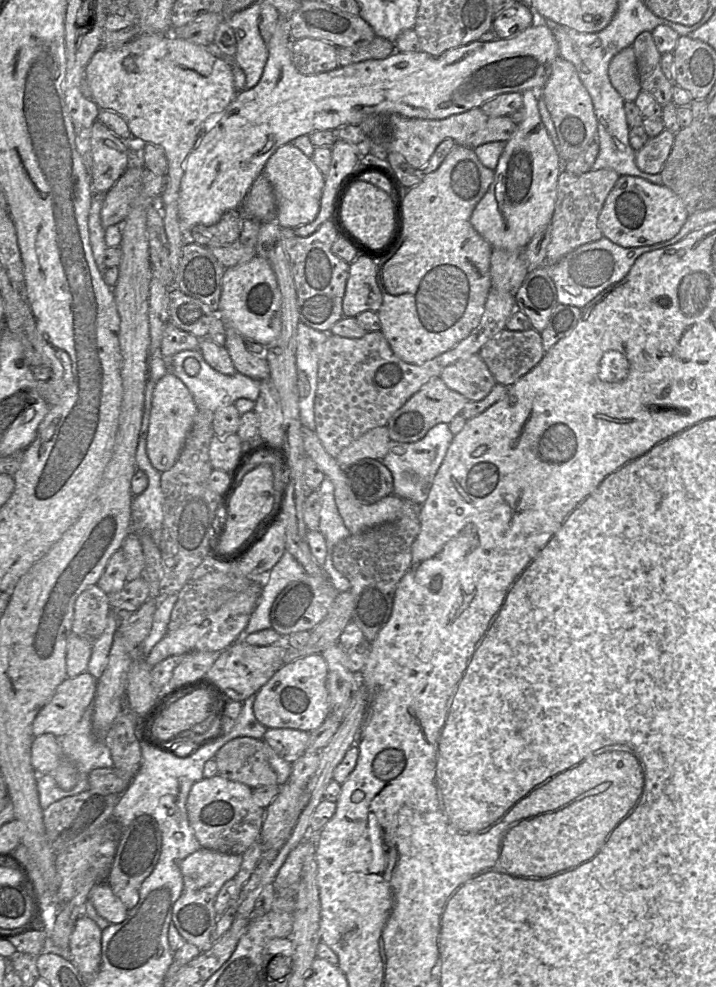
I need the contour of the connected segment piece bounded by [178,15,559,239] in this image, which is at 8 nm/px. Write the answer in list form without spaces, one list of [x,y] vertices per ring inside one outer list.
[[[279,15],[273,36],[267,44],[268,59],[259,82],[251,89],[237,92],[223,113],[215,114],[205,121],[198,143],[186,158],[178,197],[181,231],[189,239],[189,232],[195,225],[213,225],[226,211],[240,208],[270,156],[298,136],[319,130],[337,130],[345,125],[358,126],[367,116],[380,113],[441,120],[480,108],[488,100],[504,93],[541,90],[550,75],[553,61],[559,56],[556,39],[544,20],[537,17],[535,24],[515,37],[489,42],[477,40],[449,49],[439,56],[422,51],[395,51],[385,59],[370,59],[339,66],[329,72],[304,75],[298,72],[291,59],[290,18]]]

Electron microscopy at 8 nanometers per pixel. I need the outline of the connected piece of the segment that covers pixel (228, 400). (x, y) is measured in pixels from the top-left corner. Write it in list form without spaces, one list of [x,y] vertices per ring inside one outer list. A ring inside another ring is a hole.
[[[199,349],[183,350],[170,359],[169,372],[178,377],[190,391],[198,409],[208,410],[213,413],[220,407],[234,404],[238,399],[245,398],[255,402],[260,392],[260,381],[254,380],[246,375],[236,372],[233,375],[222,374],[213,369],[203,358]],[[188,358],[194,358],[200,365],[199,372],[195,376],[189,376],[183,367]]]

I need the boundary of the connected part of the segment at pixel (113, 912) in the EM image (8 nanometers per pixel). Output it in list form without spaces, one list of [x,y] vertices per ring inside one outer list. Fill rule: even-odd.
[[[107,881],[96,883],[90,890],[88,899],[96,911],[111,924],[119,924],[127,917],[129,910],[114,894]]]

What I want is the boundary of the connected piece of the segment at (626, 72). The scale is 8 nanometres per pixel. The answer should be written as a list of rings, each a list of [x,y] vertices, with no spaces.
[[[632,46],[618,52],[610,61],[609,80],[615,90],[625,101],[634,102],[641,86],[635,52]]]

